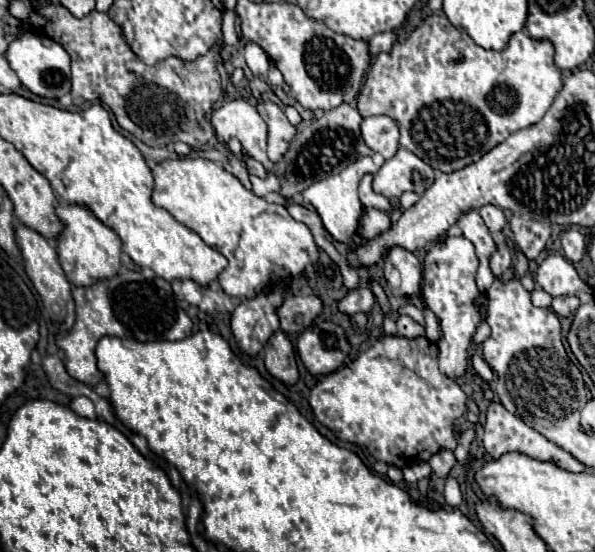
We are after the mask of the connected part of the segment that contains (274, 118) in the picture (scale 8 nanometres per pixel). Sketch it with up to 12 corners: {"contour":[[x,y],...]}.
{"contour":[[267,98],[257,110],[269,128],[269,160],[277,162],[295,126]]}

